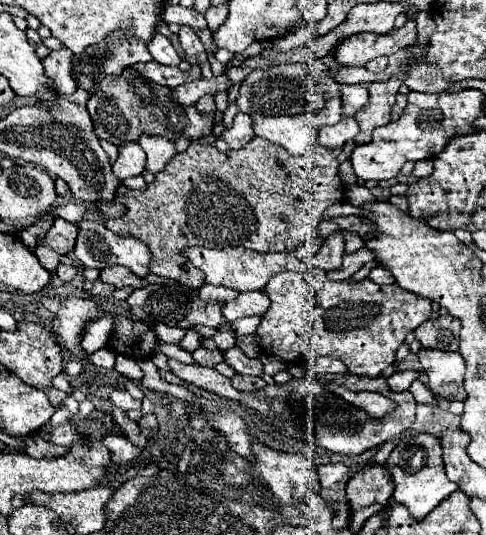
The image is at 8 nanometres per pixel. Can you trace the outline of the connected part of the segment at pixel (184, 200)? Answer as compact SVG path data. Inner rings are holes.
M256 136L240 150L220 152L214 144L194 140L186 152L176 154L166 164L166 168L156 174L152 184L146 184L146 190L130 190L122 182L118 184L112 202L124 204L126 214L120 218L110 218L100 208L96 208L96 212L102 216L108 230L118 234L132 234L148 246L152 252L148 270L152 274L174 278L190 288L200 288L204 284L204 276L182 254L186 246L244 246L258 252L292 252L306 242L306 231L313 231L316 226L318 228L325 209L331 205L326 194L342 194L342 182L338 176L338 156L342 150L326 148L322 144L312 144L310 148L316 148L316 152L290 156L280 144Z

